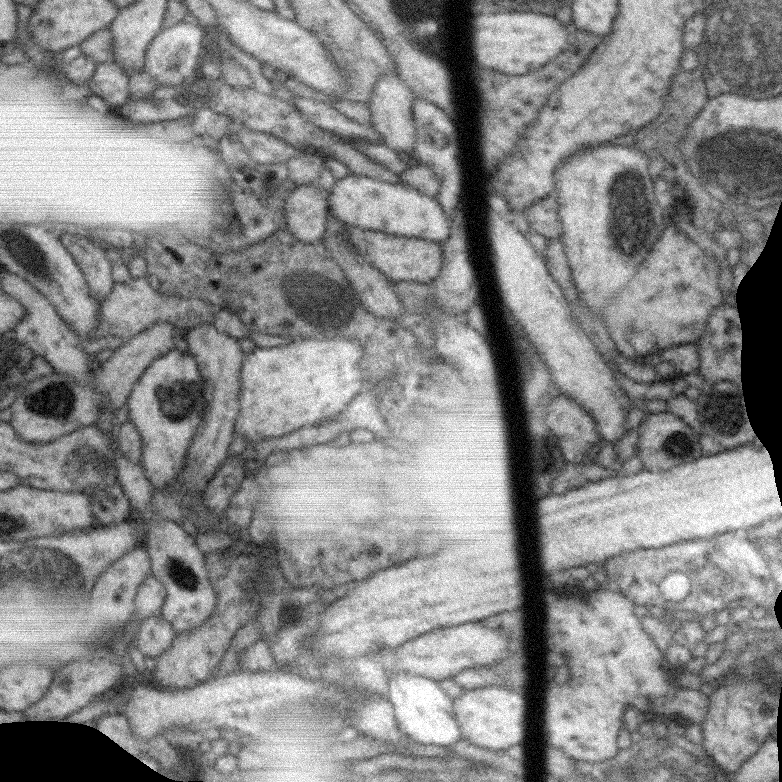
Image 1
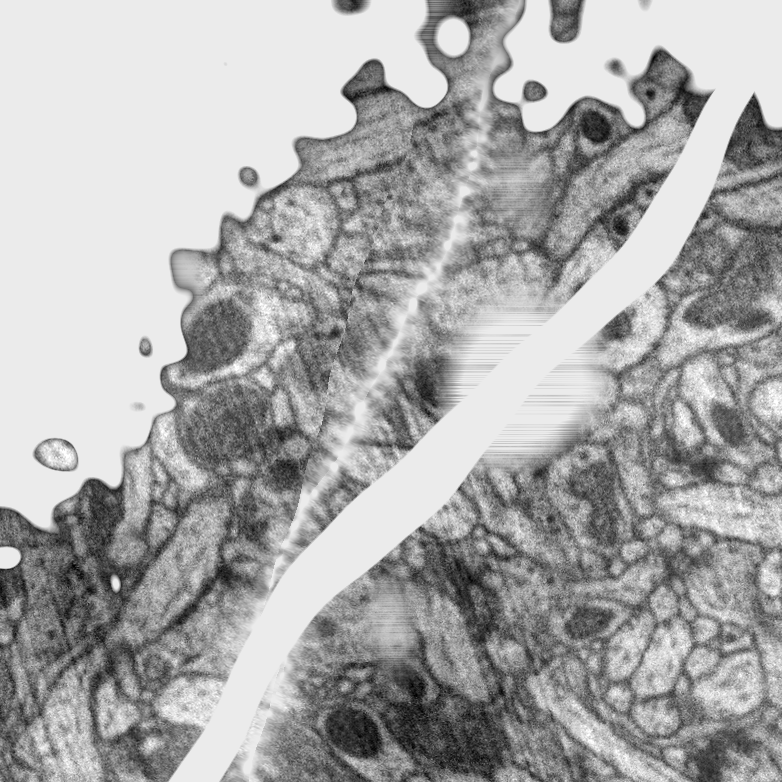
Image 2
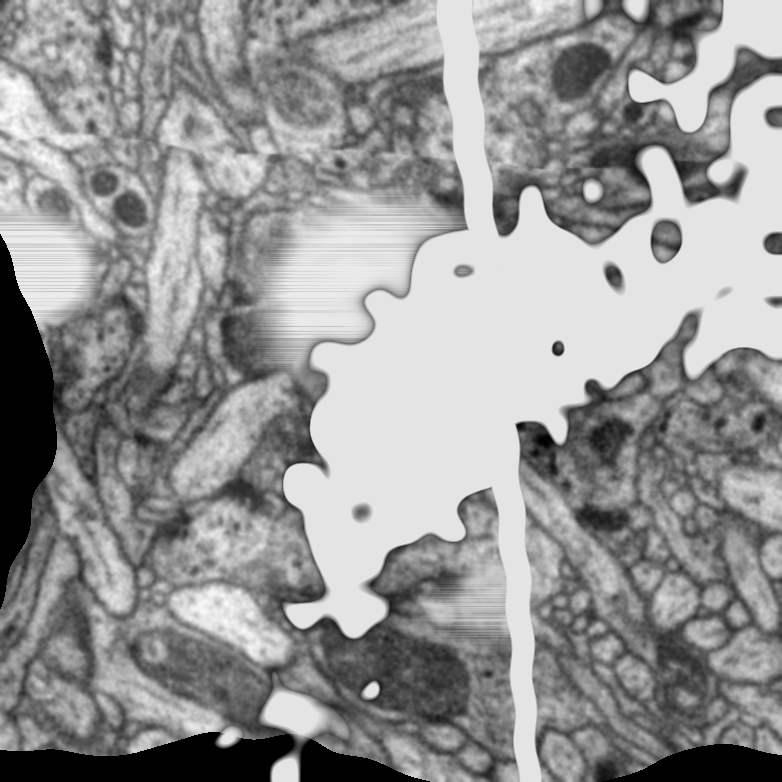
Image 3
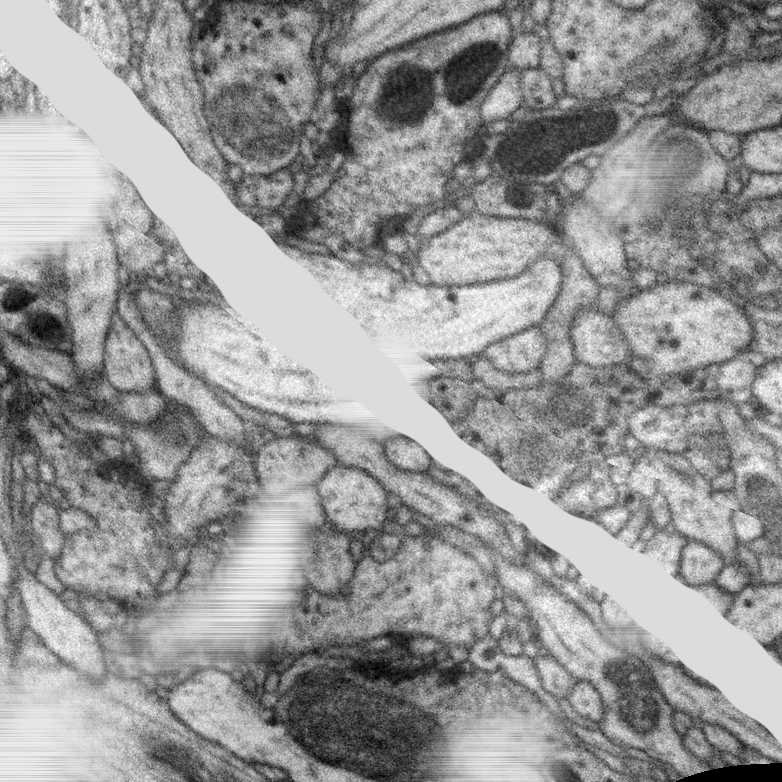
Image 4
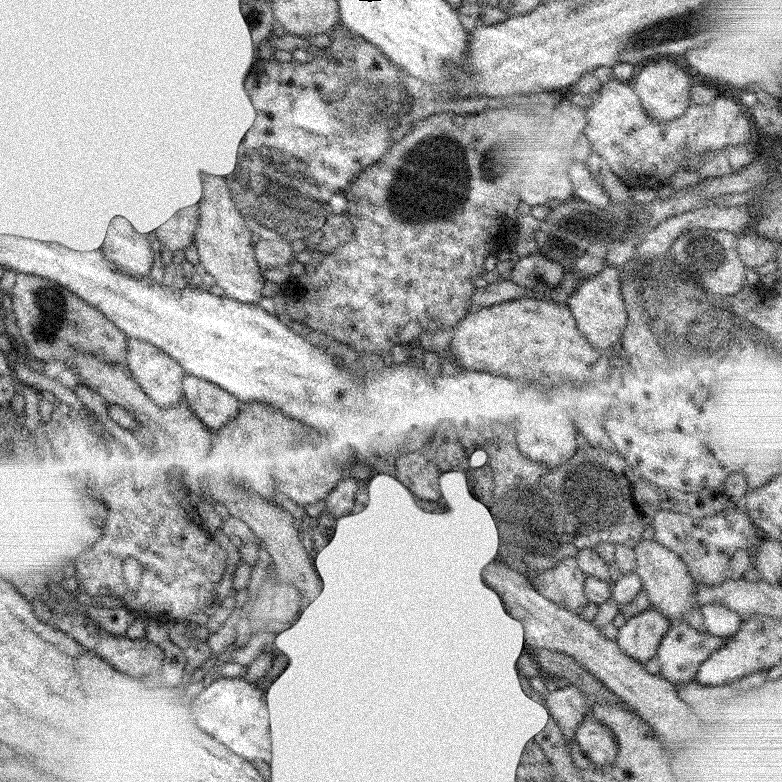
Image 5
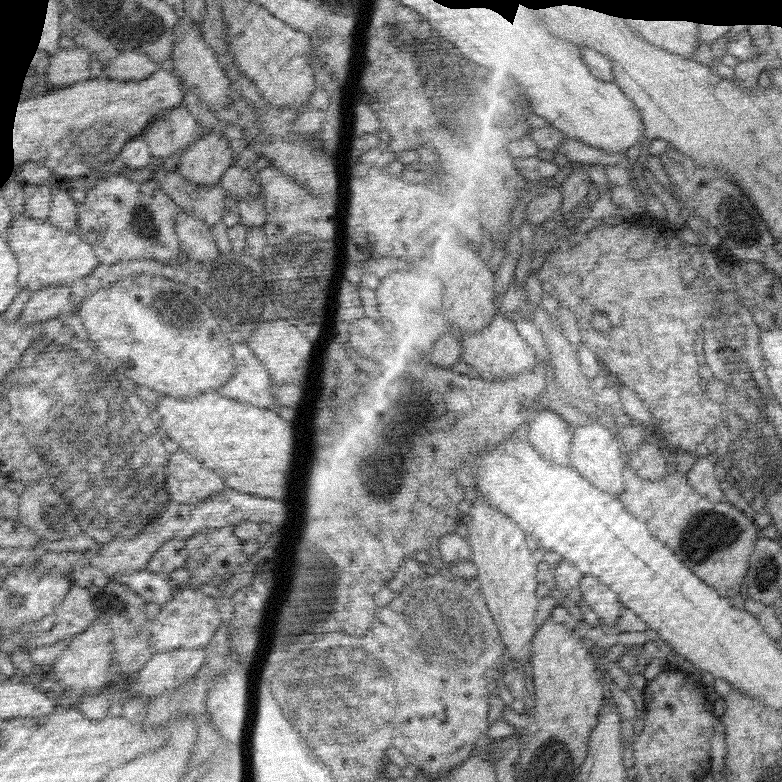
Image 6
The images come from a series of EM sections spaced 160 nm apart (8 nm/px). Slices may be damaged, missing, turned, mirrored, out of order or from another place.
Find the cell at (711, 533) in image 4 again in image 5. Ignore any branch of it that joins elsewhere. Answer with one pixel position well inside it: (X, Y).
(667, 580)

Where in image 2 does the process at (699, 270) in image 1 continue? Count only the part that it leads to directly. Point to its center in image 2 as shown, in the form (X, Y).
(54, 455)

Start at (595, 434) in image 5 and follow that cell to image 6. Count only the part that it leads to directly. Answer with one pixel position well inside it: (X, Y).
(251, 383)

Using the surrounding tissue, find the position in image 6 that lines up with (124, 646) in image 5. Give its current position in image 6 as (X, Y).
(710, 210)

